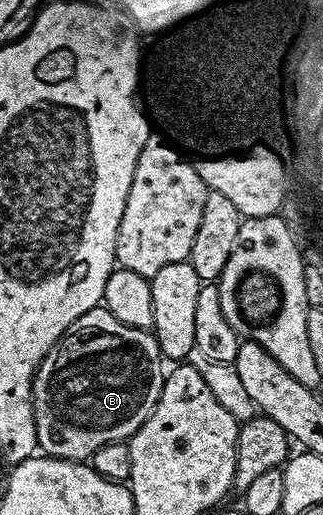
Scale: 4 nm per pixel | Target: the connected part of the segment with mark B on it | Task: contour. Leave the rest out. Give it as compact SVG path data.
M104 305L89 310L45 354L45 359L33 375L33 415L37 425L37 444L42 455L66 458L72 462L92 459L103 444L124 442L132 438L153 415L167 374L163 369L161 349L156 334L131 328L123 320L115 320Z

